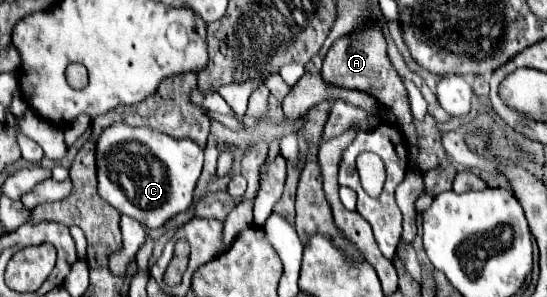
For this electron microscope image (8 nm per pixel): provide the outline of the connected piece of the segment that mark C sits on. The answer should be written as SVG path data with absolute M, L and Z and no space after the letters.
M112 124L96 142L96 166L98 190L106 202L146 228L160 228L170 218L192 206L194 188L202 172L202 150L196 142L186 138L170 138L168 134L152 128Z

